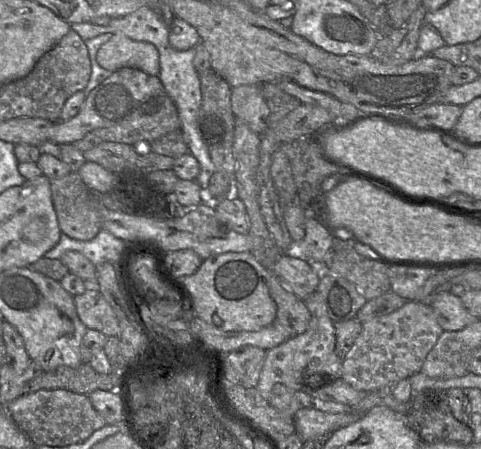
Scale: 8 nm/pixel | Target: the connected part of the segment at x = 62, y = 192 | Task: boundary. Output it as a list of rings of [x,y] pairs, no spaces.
[[[71,171],[69,174],[50,180],[52,202],[57,215],[58,224],[62,233],[66,234],[70,238],[89,241],[92,240],[100,231],[103,215],[103,203],[101,201],[101,195],[97,190],[92,190],[81,178],[78,171]]]

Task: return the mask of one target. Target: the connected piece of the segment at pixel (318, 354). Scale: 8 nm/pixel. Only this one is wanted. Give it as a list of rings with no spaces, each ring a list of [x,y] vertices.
[[[314,291],[303,301],[311,314],[307,330],[266,351],[256,386],[262,397],[272,407],[289,413],[292,417],[302,408],[296,393],[302,390],[303,378],[314,374],[325,374],[332,379],[340,379],[342,375],[342,359],[335,353],[334,322],[328,317],[320,294]]]

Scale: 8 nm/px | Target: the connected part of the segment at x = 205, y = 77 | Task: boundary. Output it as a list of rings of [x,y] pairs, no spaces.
[[[212,69],[199,73],[202,103],[198,124],[210,147],[233,147],[235,116],[231,108],[231,86]]]

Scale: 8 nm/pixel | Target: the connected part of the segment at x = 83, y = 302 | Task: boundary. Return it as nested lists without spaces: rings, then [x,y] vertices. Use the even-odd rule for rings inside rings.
[[[89,285],[83,294],[74,296],[74,302],[78,316],[87,328],[98,330],[107,337],[119,335],[118,319],[96,287]]]

